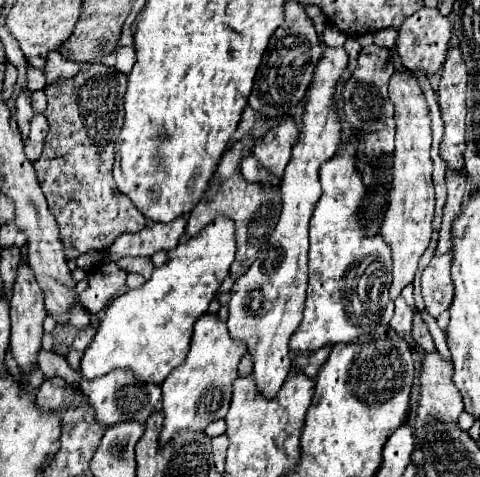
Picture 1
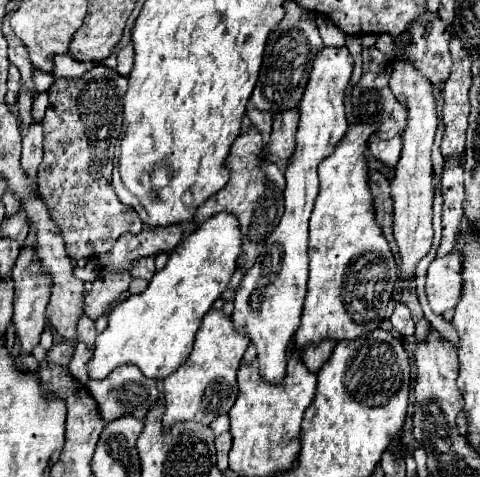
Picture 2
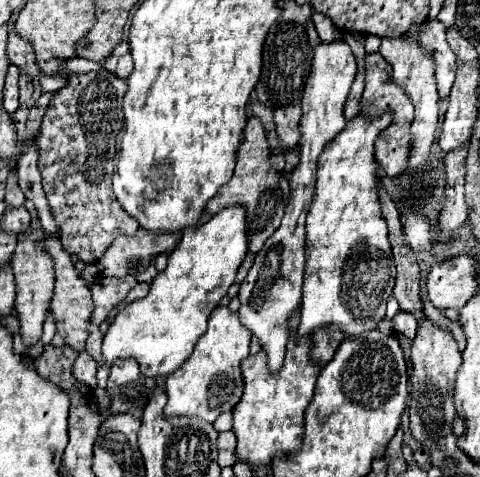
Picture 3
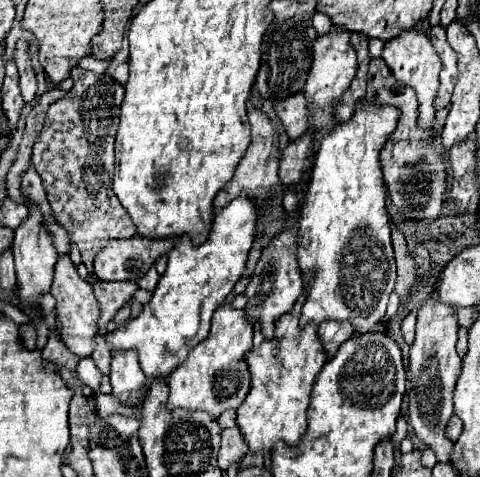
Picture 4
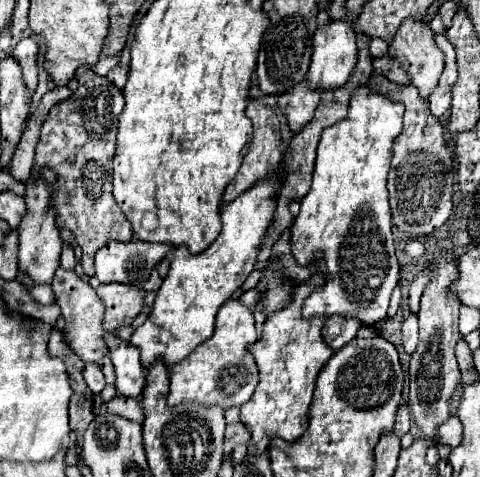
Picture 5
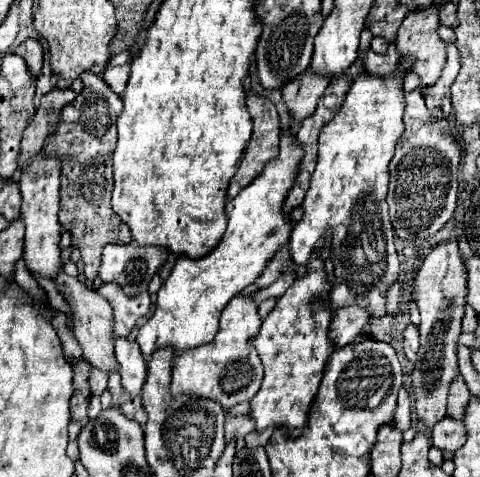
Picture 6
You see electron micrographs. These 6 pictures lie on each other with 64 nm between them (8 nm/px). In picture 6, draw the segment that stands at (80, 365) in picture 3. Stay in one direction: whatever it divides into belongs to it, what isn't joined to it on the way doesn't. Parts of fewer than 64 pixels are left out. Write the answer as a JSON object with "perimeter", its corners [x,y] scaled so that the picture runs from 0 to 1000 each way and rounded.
{"perimeter":[[[188,771],[188,792],[183,792],[183,805],[192,813],[192,826],[213,826],[221,818],[221,801],[225,801],[225,788],[217,780],[208,780],[204,771]]]}

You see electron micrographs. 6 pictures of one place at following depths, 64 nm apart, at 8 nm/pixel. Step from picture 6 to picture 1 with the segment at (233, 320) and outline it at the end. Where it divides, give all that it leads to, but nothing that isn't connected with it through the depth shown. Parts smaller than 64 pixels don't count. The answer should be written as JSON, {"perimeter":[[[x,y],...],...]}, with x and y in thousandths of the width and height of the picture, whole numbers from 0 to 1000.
{"perimeter":[[[421,658],[404,679],[396,734],[388,755],[358,776],[358,784],[333,805],[338,813],[338,868],[342,897],[333,906],[333,935],[346,935],[363,910],[379,901],[425,906],[425,897],[471,872],[483,830],[483,805],[496,792],[496,763],[508,746],[508,721],[488,717],[467,675],[446,658]]]}

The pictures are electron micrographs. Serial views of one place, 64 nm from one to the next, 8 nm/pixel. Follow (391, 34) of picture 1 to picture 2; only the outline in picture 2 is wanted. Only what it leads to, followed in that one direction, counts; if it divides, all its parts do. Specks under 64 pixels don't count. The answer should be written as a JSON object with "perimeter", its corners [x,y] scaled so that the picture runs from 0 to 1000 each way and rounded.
{"perimeter":[[[788,71],[783,75],[783,101],[817,122],[829,122],[821,134],[821,151],[813,164],[813,184],[825,210],[850,226],[850,260],[838,277],[838,323],[821,356],[821,373],[813,382],[813,411],[821,423],[817,440],[817,482],[821,503],[829,516],[829,595],[846,600],[863,587],[863,566],[875,549],[875,541],[896,524],[900,516],[900,335],[896,335],[896,310],[904,298],[904,277],[913,260],[908,243],[908,214],[900,197],[900,176],[888,159],[867,151],[842,122],[838,109],[821,109],[821,80],[813,71]]]}

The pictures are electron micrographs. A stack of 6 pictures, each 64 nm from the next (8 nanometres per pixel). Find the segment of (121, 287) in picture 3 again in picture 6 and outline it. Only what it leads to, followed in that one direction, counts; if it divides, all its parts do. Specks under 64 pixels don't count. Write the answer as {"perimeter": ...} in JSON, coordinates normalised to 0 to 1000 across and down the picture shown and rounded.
{"perimeter":[[[213,595],[204,604],[204,616],[217,621],[238,650],[238,700],[242,704],[267,704],[271,692],[279,688],[279,675],[292,662],[300,662],[313,646],[308,612],[296,612],[296,621],[258,621],[246,595]]]}

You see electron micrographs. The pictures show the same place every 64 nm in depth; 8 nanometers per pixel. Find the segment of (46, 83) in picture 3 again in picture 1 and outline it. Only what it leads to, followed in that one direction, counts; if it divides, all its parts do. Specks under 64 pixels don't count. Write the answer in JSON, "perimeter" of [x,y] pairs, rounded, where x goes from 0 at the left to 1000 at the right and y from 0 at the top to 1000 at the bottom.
{"perimeter":[[[58,136],[54,174],[60,191],[90,189],[96,180],[96,166],[83,145]]]}

